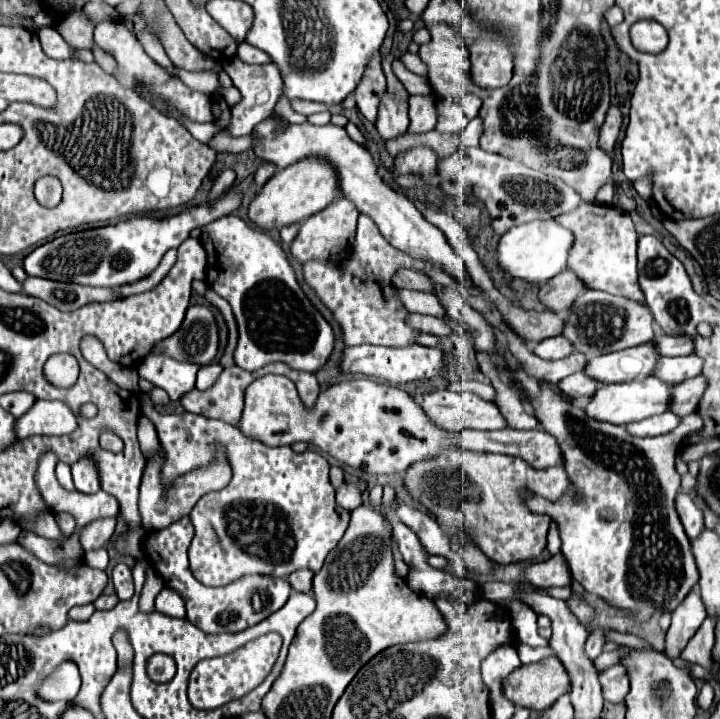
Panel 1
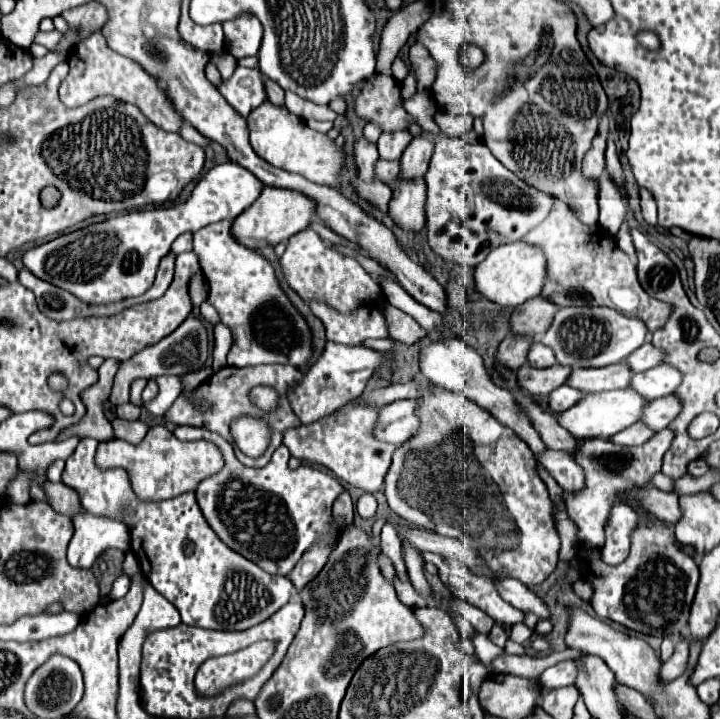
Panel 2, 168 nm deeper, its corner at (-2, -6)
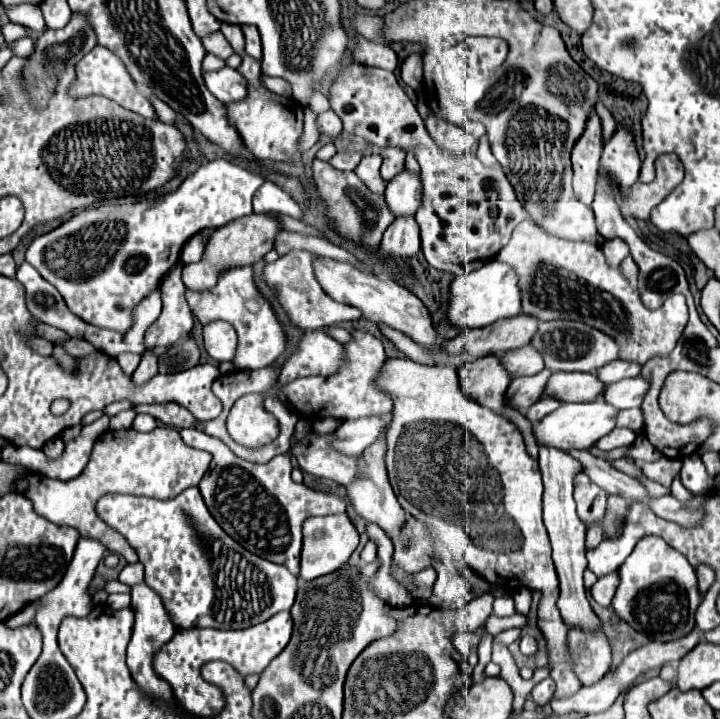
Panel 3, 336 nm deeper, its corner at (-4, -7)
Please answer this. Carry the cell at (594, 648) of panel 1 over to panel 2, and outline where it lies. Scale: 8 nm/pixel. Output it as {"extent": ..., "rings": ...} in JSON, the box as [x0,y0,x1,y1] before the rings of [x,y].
{"extent":[539,659,577,689],"rings":[[[575,659],[561,661],[561,663],[545,669],[539,677],[539,681],[543,681],[543,685],[547,685],[547,689],[575,685],[575,679],[577,679],[577,661]]]}

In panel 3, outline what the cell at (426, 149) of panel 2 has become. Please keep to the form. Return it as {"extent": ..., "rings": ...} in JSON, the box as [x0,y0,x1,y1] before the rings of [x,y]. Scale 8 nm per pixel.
{"extent":[385,170,421,218],"rings":[[[403,170],[401,176],[393,178],[385,190],[385,202],[395,218],[415,216],[421,204],[421,180],[419,176]]]}

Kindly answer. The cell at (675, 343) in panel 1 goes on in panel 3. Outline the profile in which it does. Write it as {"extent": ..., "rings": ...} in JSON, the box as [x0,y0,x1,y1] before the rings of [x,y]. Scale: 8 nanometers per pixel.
{"extent":[595,360,641,384],"rings":[[[613,360],[605,366],[601,366],[595,374],[603,384],[611,384],[611,382],[619,382],[623,378],[635,378],[639,376],[641,366],[633,364],[633,362],[621,362],[621,360]]]}

